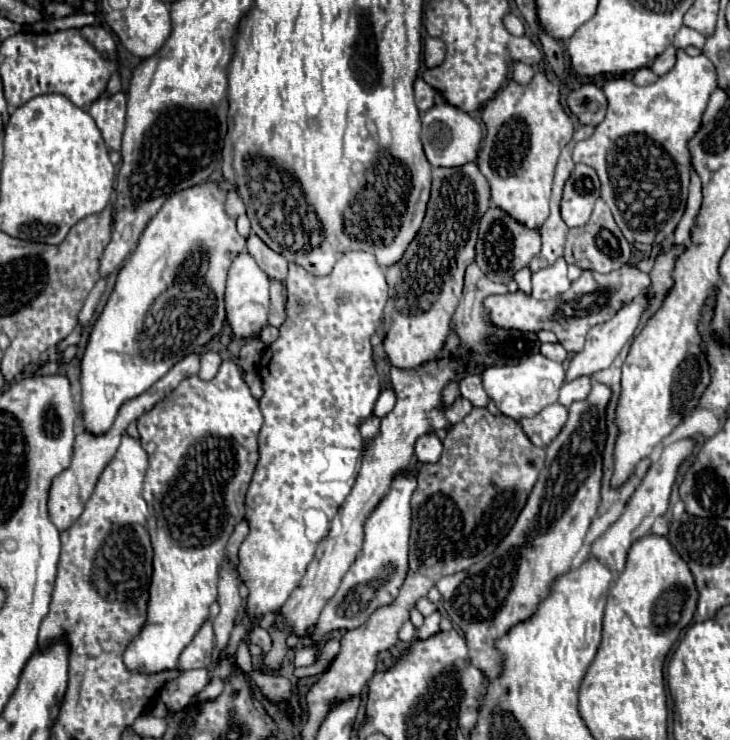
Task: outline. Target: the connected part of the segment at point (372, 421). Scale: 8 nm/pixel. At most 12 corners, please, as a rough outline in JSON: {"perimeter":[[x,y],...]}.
{"perimeter":[[371,417],[361,425],[363,439],[379,433],[381,419]]}

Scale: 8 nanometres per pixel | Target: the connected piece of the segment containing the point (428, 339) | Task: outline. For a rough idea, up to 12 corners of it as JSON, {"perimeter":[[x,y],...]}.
{"perimeter":[[433,169],[421,231],[385,271],[393,367],[445,355],[489,183]]}

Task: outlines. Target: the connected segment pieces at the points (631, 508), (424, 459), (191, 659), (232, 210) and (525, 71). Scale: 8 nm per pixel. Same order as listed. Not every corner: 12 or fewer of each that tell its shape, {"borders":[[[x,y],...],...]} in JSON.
{"borders":[[[693,437],[677,439],[651,463],[627,511],[593,543],[589,557],[613,577],[633,541],[667,513],[677,469]],[[427,433],[415,443],[415,457],[421,463],[437,463],[441,441]],[[207,619],[183,649],[179,667],[211,665],[213,627]],[[229,193],[227,213],[239,217],[245,205],[237,193]],[[525,63],[513,65],[513,81],[527,85],[531,81],[533,67]]]}

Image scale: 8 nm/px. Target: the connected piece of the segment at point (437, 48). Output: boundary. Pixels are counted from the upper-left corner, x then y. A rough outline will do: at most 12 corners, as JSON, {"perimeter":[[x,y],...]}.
{"perimeter":[[435,37],[425,39],[423,61],[437,67],[445,59],[445,43]]}

